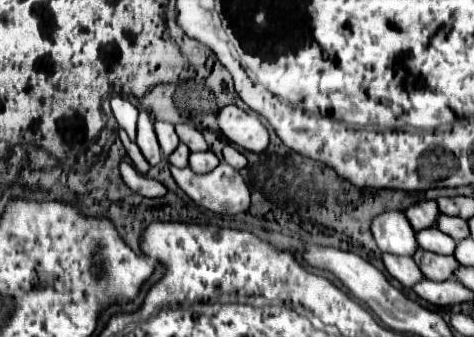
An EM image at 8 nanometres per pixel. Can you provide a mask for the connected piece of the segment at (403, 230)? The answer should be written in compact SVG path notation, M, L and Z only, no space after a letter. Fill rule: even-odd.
M401 211L381 213L379 217L373 219L371 231L383 253L407 257L411 257L411 253L417 253L419 245L415 239L415 231Z

